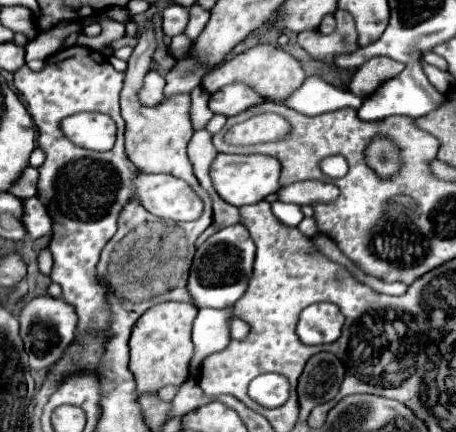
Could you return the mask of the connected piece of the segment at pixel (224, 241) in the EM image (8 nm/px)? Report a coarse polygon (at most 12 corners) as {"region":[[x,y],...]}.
{"region":[[240,223],[196,249],[188,293],[196,305],[234,305],[254,265]]}

